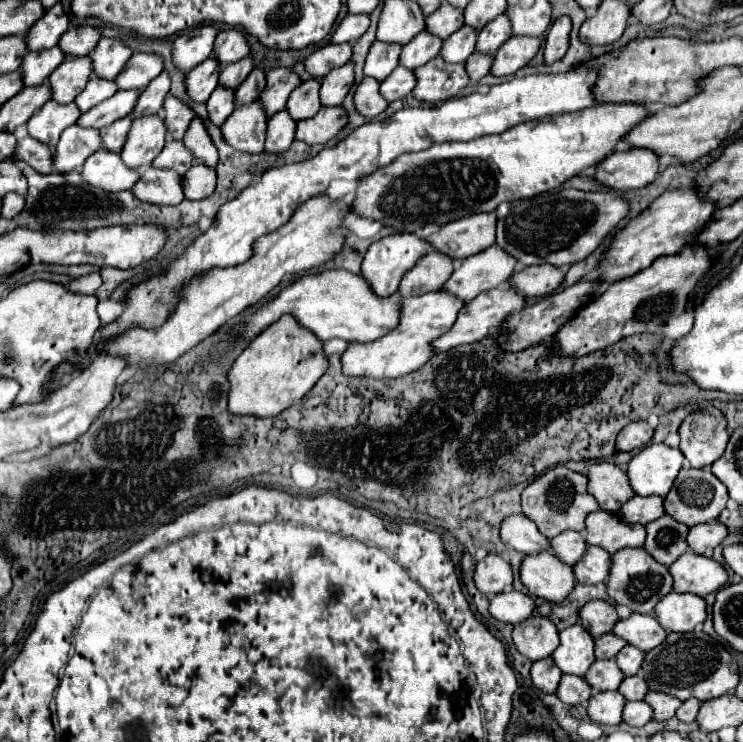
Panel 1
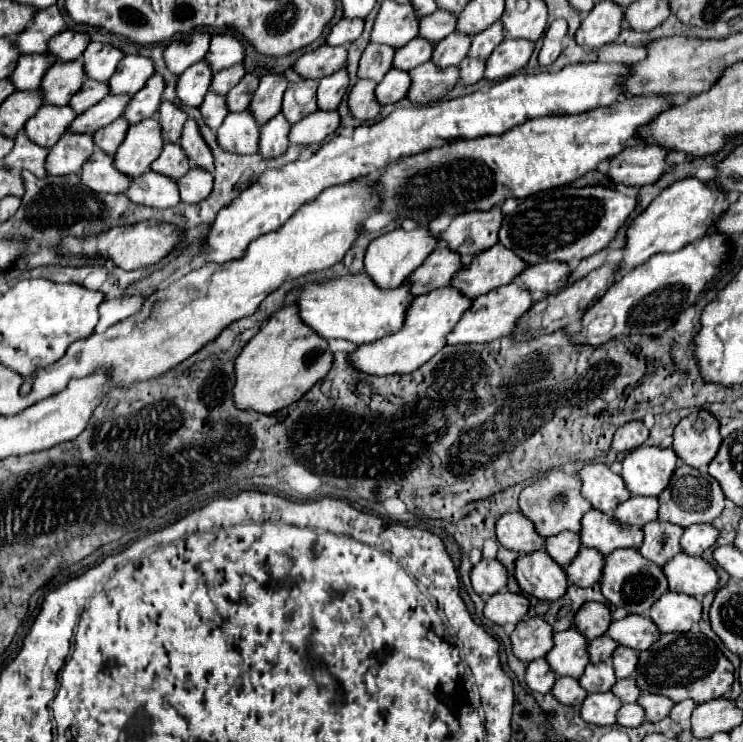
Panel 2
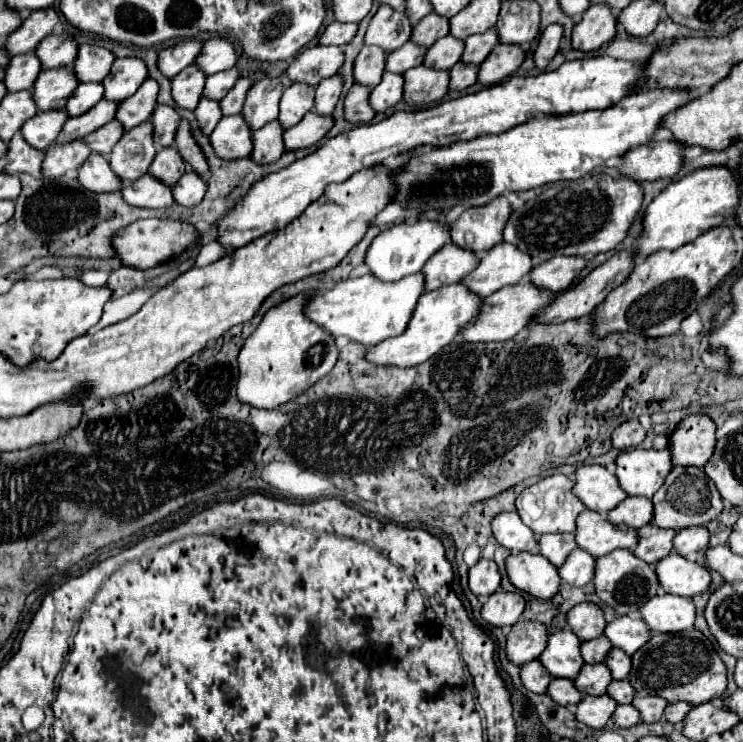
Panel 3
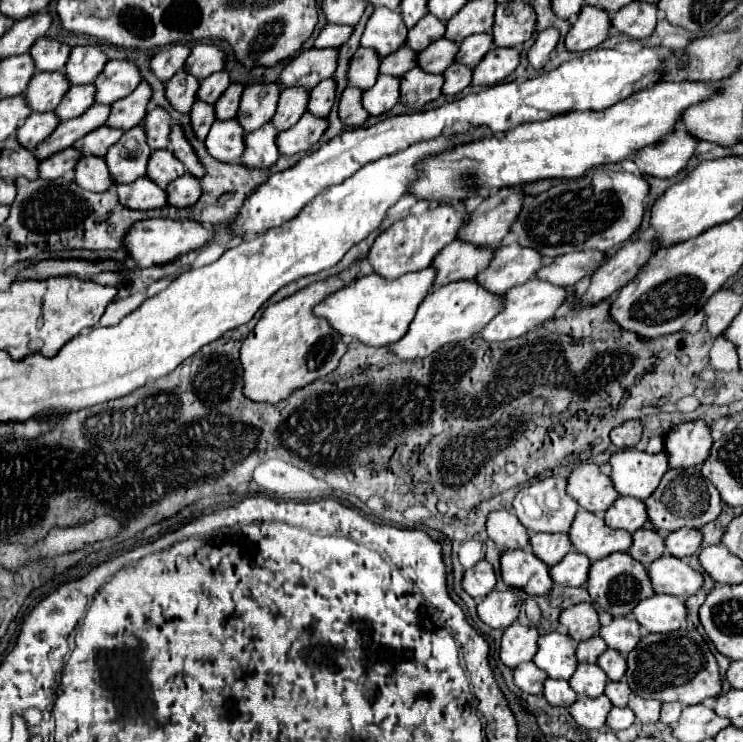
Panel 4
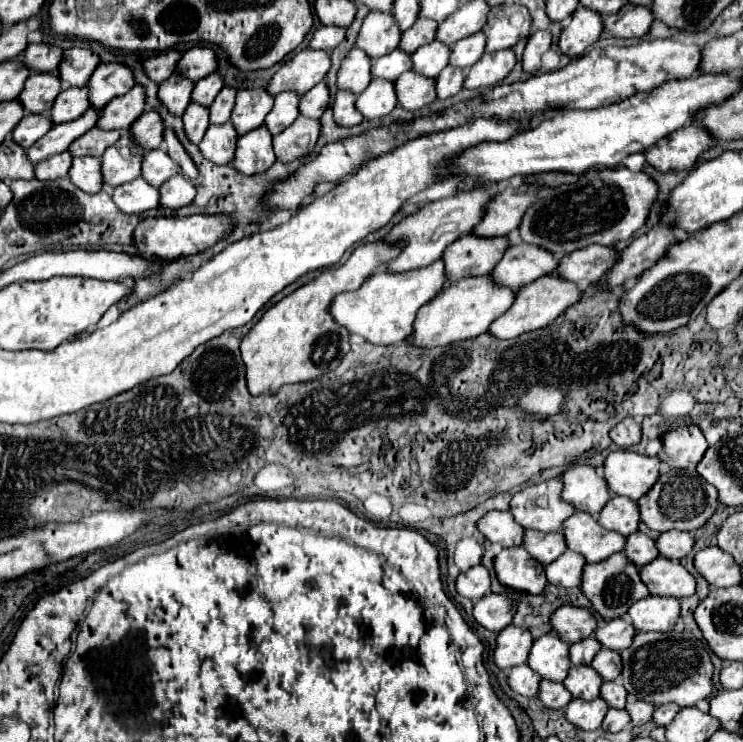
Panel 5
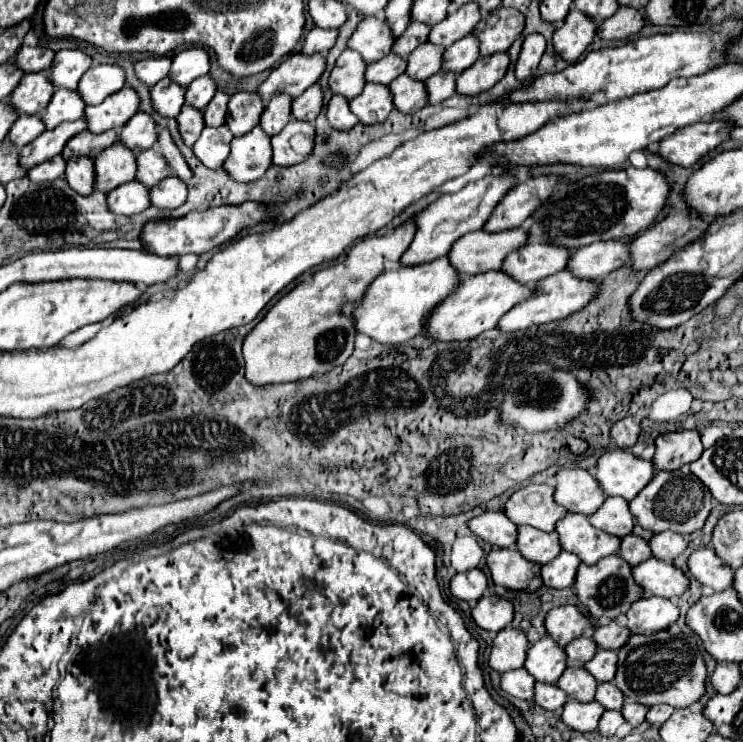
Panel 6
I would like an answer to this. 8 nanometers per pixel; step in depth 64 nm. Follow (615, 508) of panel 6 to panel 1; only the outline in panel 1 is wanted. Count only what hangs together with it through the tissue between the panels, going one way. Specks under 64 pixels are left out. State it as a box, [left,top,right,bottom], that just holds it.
[620,496,664,524]

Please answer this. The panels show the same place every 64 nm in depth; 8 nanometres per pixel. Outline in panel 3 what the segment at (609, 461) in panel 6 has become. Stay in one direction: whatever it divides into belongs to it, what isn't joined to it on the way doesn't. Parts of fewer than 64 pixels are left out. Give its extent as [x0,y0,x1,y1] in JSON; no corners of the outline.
[614,450,672,498]

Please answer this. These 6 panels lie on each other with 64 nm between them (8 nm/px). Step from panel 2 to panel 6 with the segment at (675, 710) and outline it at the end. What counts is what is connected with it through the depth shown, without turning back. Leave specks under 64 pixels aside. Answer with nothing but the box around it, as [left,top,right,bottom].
[646,704,674,726]

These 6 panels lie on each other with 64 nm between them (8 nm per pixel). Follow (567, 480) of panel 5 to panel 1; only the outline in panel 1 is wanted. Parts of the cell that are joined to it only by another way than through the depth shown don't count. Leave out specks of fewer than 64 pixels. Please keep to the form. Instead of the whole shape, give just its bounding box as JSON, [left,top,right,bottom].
[586,462,634,514]

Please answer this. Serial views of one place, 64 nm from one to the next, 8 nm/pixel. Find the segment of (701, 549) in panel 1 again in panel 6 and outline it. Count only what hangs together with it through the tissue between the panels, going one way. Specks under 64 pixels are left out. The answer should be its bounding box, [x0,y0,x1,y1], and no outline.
[648,532,688,562]

